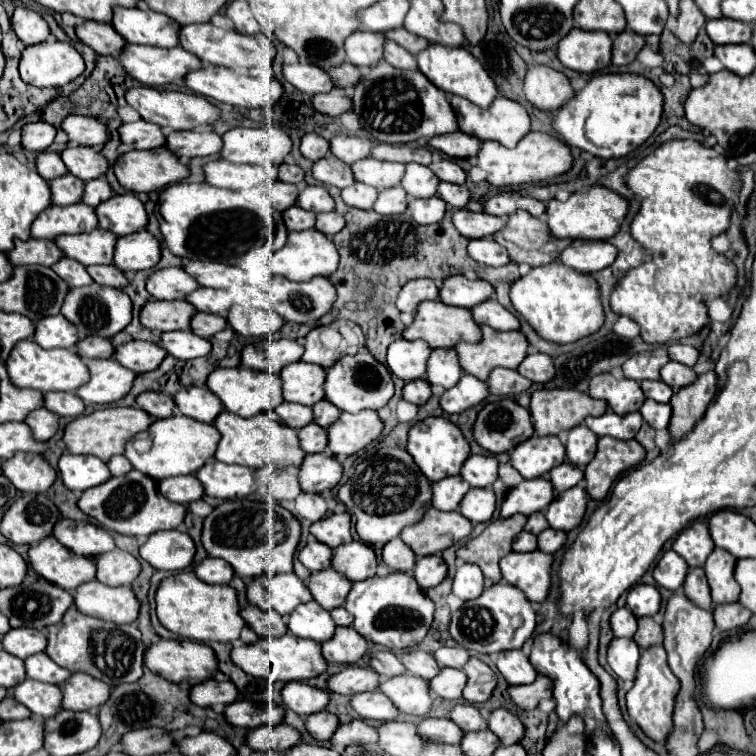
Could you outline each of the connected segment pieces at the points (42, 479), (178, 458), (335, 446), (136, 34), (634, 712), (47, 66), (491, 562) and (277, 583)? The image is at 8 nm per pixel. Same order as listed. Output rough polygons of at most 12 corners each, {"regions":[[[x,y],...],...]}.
{"regions":[[[16,452],[2,474],[20,492],[46,492],[56,470],[44,456]],[[182,414],[126,442],[134,470],[154,480],[194,474],[220,434]],[[374,410],[342,412],[328,428],[328,450],[350,456],[376,440]],[[114,8],[112,26],[130,44],[178,46],[180,26],[154,10]],[[664,646],[642,650],[626,694],[630,718],[656,742],[672,728],[680,682]],[[72,44],[26,46],[20,76],[32,86],[64,86],[84,72]],[[522,514],[494,520],[456,550],[478,564],[488,584],[502,580],[498,562],[522,532]],[[294,574],[258,576],[268,604],[282,616],[310,602]]]}

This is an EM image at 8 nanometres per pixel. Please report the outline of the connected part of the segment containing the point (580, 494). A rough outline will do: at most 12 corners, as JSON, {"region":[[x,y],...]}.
{"region":[[582,486],[560,492],[546,510],[554,530],[572,530],[586,512]]}

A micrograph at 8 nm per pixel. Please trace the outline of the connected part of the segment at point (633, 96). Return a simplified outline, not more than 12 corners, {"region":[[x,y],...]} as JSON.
{"region":[[594,74],[554,112],[568,146],[604,160],[638,148],[662,92],[638,74]]}

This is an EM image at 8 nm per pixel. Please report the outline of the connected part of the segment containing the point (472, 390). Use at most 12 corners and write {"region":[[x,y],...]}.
{"region":[[464,374],[440,396],[446,414],[460,414],[488,396],[482,380]]}

